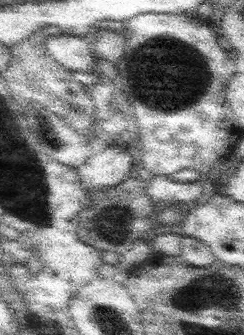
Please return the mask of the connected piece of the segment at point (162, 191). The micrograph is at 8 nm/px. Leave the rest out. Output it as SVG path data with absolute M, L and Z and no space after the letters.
M155 177L149 180L149 184L147 185L147 194L152 197L160 208L167 208L176 203L193 206L196 200L203 197L202 192L203 186L199 180L194 182L174 182L169 177Z

